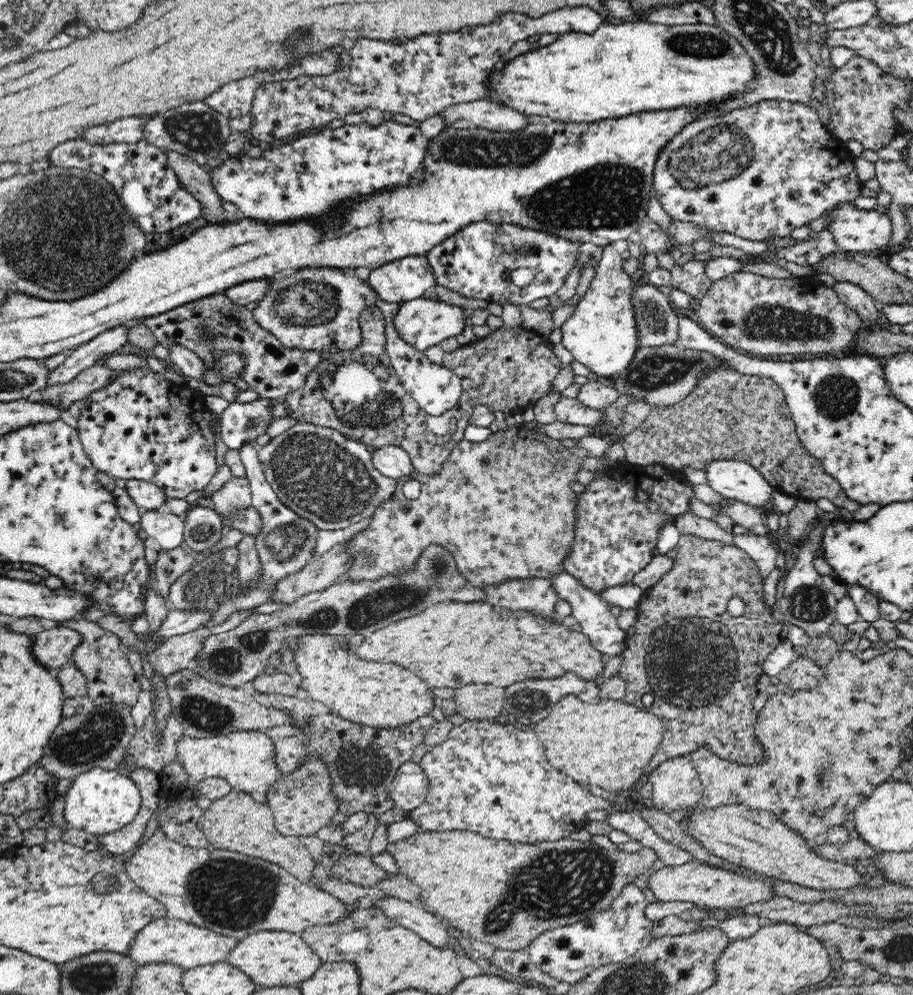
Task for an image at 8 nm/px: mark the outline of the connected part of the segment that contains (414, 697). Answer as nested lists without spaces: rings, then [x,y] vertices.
[[[302,636],[300,646],[295,651],[295,664],[302,675],[304,688],[307,690],[305,698],[321,702],[327,706],[330,713],[342,717],[344,720],[374,728],[394,728],[409,725],[417,718],[429,715],[439,703],[434,692],[426,686],[426,682],[414,672],[402,666],[389,662],[363,661],[356,654],[347,652],[347,638],[338,636]]]

